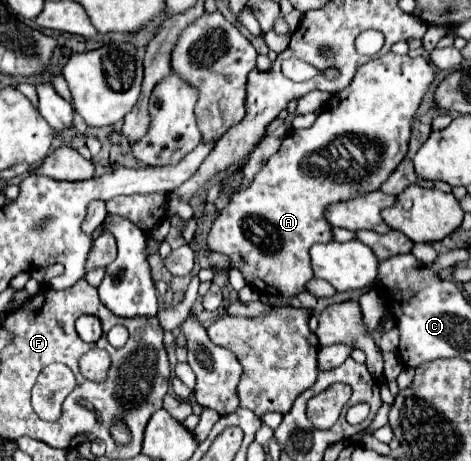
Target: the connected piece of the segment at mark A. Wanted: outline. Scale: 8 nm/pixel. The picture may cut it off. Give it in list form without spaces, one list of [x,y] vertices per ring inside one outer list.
[[[388,52],[364,64],[348,88],[330,96],[328,104],[320,110],[316,122],[310,128],[288,132],[280,150],[270,156],[260,172],[256,172],[250,186],[232,194],[230,202],[224,210],[220,210],[208,232],[208,248],[230,256],[232,268],[238,268],[244,274],[246,284],[260,290],[262,294],[280,294],[292,298],[300,292],[306,292],[306,284],[312,280],[308,250],[316,242],[332,240],[324,210],[332,202],[350,200],[358,194],[378,190],[380,184],[394,172],[408,152],[410,120],[432,80],[434,70],[424,56],[410,58]]]

